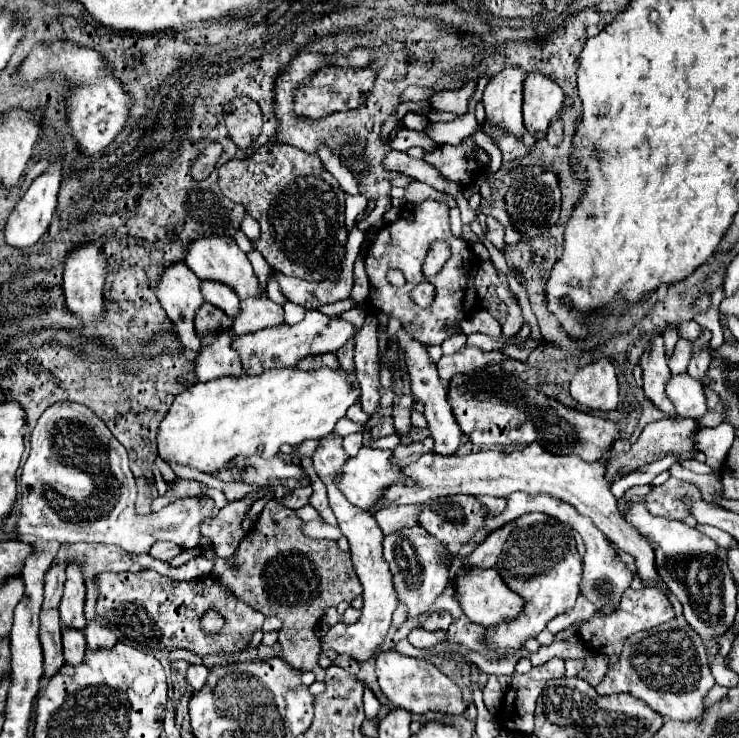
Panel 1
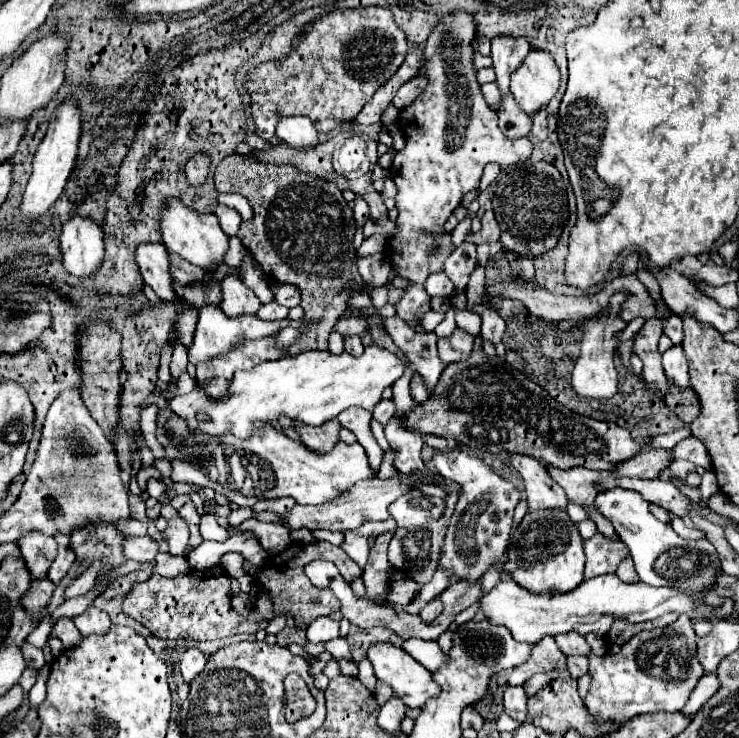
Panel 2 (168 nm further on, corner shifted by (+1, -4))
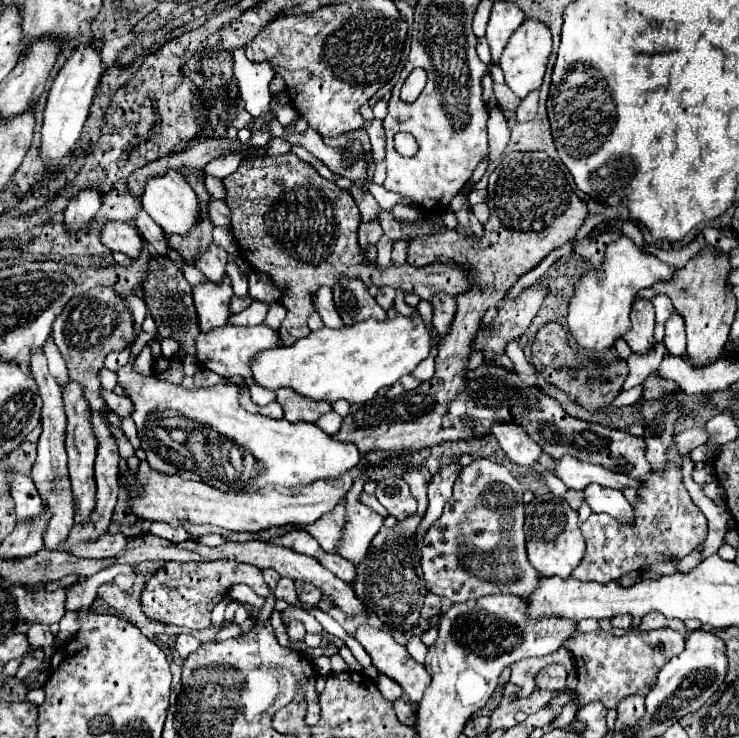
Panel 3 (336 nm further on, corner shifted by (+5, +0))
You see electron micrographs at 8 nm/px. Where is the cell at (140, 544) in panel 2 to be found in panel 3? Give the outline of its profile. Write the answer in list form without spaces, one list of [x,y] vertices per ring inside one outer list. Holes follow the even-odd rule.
[[[122,532],[120,534],[104,534],[102,538],[98,538],[98,542],[76,544],[70,550],[70,554],[82,556],[82,558],[114,558],[126,548],[126,542],[128,542],[128,538]]]

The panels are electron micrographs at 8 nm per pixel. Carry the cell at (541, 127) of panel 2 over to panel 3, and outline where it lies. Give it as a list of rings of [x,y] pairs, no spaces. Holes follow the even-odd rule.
[[[528,94],[526,100],[522,100],[520,108],[516,110],[518,122],[530,122],[536,116],[538,110],[538,94]]]

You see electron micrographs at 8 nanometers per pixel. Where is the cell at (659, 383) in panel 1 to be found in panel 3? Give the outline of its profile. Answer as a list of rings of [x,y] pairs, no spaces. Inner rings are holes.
[[[636,300],[632,306],[632,328],[626,334],[626,342],[636,354],[648,354],[656,340],[654,340],[654,306],[650,300]]]

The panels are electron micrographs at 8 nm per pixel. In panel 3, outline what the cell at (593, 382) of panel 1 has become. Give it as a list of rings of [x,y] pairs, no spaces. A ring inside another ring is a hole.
[[[622,236],[612,242],[606,250],[606,260],[602,270],[588,270],[574,288],[574,298],[568,306],[568,328],[584,350],[608,350],[614,346],[618,338],[622,338],[630,330],[630,308],[634,296],[642,288],[650,288],[660,280],[672,278],[672,268],[660,262],[652,254],[644,254],[632,240]]]

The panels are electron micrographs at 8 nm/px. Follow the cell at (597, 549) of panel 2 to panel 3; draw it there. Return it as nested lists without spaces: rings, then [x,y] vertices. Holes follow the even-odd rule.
[[[668,464],[664,476],[652,474],[646,486],[638,492],[638,502],[634,504],[636,518],[640,524],[622,526],[618,520],[606,514],[592,514],[582,524],[582,536],[586,540],[586,554],[578,568],[572,572],[574,578],[610,582],[610,578],[620,578],[626,572],[640,570],[642,562],[656,562],[666,558],[684,558],[706,538],[706,518],[700,508],[690,500],[678,466]]]

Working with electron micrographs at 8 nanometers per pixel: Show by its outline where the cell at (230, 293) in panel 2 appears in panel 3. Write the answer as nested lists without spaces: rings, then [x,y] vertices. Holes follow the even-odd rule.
[[[212,244],[208,252],[196,258],[196,268],[202,270],[204,276],[216,284],[220,284],[226,278],[226,264],[228,264],[228,254],[216,244]]]

